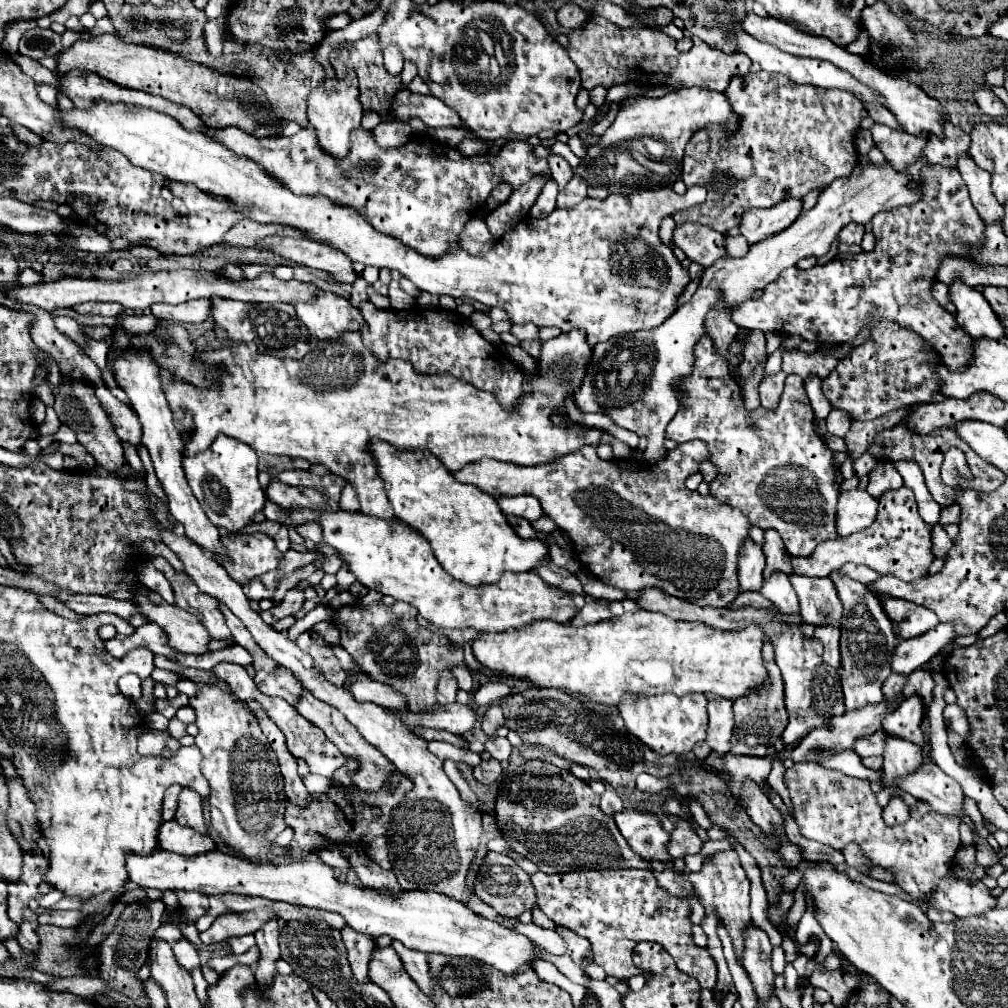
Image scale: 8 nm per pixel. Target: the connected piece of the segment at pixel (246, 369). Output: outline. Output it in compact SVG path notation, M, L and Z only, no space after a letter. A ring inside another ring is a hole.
M348 331L346 335L340 335L336 339L322 341L316 353L310 353L300 361L262 355L258 353L254 343L232 342L223 347L220 351L204 349L198 353L198 361L202 361L204 365L222 367L220 385L198 389L196 385L186 381L174 379L172 383L172 377L162 375L164 393L172 407L174 421L180 421L184 417L184 411L192 413L196 429L190 435L190 443L186 445L188 453L202 451L210 447L218 435L226 435L240 439L260 453L302 457L310 463L320 463L330 473L336 473L354 485L364 515L376 515L382 519L396 517L392 505L388 503L384 481L376 471L376 463L372 463L372 455L368 455L370 439L388 441L398 449L428 449L438 459L442 459L446 467L450 467L450 471L458 471L482 457L510 461L516 465L540 465L574 453L584 445L598 447L602 443L602 429L572 421L564 409L564 399L574 399L574 393L580 389L586 373L586 339L582 331L562 333L550 341L542 341L540 357L536 359L536 373L526 373L528 379L524 381L524 397L520 401L520 409L514 411L506 411L492 393L476 391L476 387L462 379L456 379L454 375L420 375L408 361L376 359L376 355L372 355L372 351L364 347L360 333ZM554 413L558 413L562 419L562 425L558 427L554 427L552 423Z

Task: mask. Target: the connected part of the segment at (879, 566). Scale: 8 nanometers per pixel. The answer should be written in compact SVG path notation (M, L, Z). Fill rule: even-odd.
M900 487L898 491L888 491L880 497L876 521L868 529L856 531L842 539L824 541L814 549L810 557L792 557L792 567L794 573L800 575L826 577L830 571L840 569L844 563L856 563L884 575L894 575L902 581L914 581L926 575L926 569L934 561L930 533L932 527L926 525L918 515L914 493L908 487Z

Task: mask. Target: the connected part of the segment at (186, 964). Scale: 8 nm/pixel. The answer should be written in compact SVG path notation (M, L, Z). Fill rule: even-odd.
M180 937L174 945L172 945L172 951L178 959L178 963L184 967L184 969L192 969L192 967L198 967L200 965L200 959L198 959L198 951L196 947L186 939L186 937Z

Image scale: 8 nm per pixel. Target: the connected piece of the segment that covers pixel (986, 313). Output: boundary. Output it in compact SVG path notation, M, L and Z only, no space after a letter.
M956 279L956 283L948 287L948 295L950 301L956 305L956 321L972 339L988 337L1000 341L1004 337L1004 327L982 293Z

